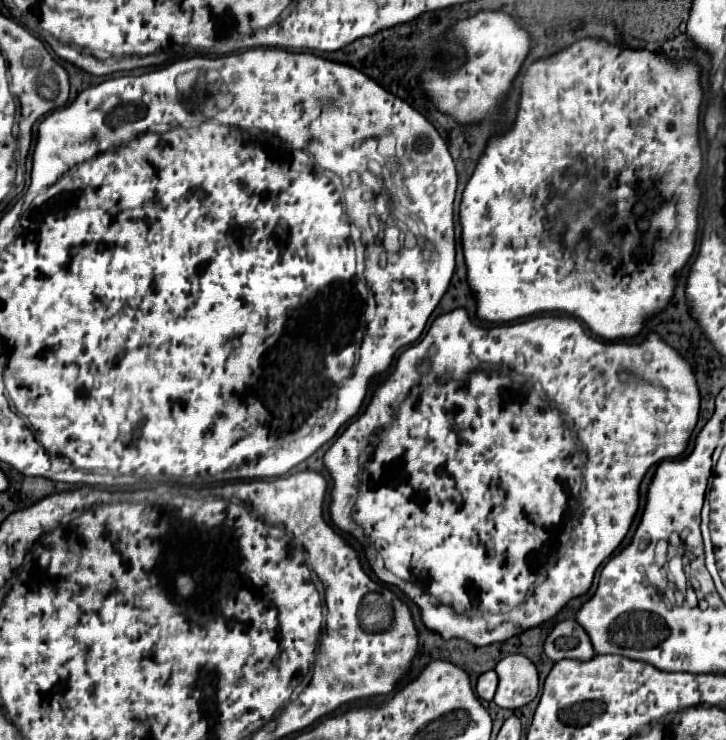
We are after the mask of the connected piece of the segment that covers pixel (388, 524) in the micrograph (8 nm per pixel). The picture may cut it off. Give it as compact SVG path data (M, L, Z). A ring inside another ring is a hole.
M458 308L438 316L432 322L426 336L418 344L410 346L400 354L394 374L390 374L388 380L384 380L378 386L366 412L360 418L356 418L326 452L324 464L336 478L330 506L331 522L338 530L349 534L366 548L366 558L382 582L398 586L422 608L422 620L430 630L440 632L446 640L464 638L474 646L488 646L492 642L506 640L518 634L520 630L546 622L570 598L588 592L596 568L620 546L636 516L638 486L646 470L660 460L670 460L684 452L688 438L698 422L698 412L700 412L700 396L696 390L696 378L692 378L692 370L688 370L688 362L684 362L684 358L680 358L680 354L666 342L662 342L660 336L656 334L648 334L642 344L624 344L624 342L606 344L588 336L586 330L582 330L582 324L574 318L540 316L526 322L497 324L492 328L486 328L474 324L468 318L468 312ZM420 362L428 362L430 370L416 372L416 366L420 366ZM582 404L588 404L586 418L582 418L584 414ZM496 452L508 452L508 466L504 462L502 464L496 462ZM360 456L368 456L364 466L360 466ZM572 532L576 532L572 548L564 548L564 552L558 554L560 536L564 534L564 544L568 544ZM520 602L522 606L516 610L516 620L514 618L506 620L494 630L488 628L488 622L482 618L482 612L486 610L510 612Z

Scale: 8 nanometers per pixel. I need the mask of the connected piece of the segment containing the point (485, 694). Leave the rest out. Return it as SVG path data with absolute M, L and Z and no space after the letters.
M488 670L484 674L480 674L478 682L476 682L476 692L482 700L492 700L494 698L494 692L496 692L496 686L498 686L498 676L494 670Z

